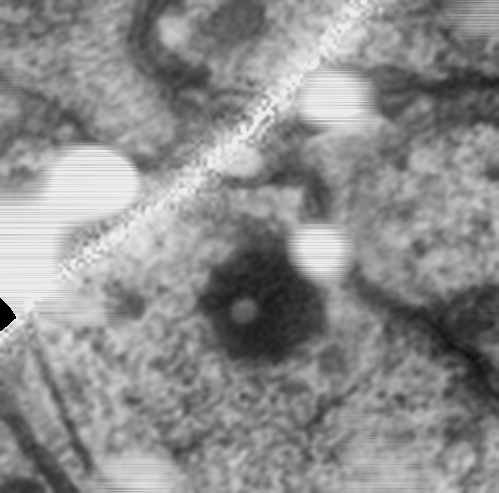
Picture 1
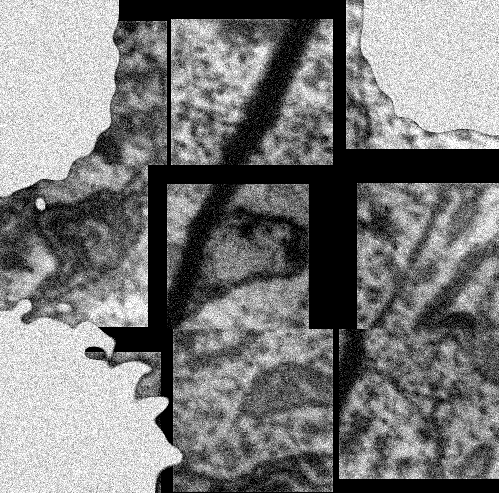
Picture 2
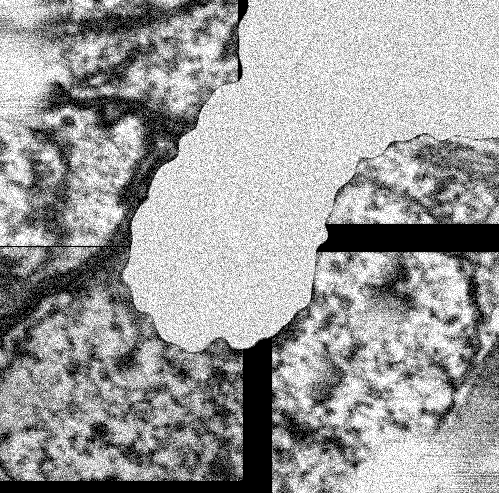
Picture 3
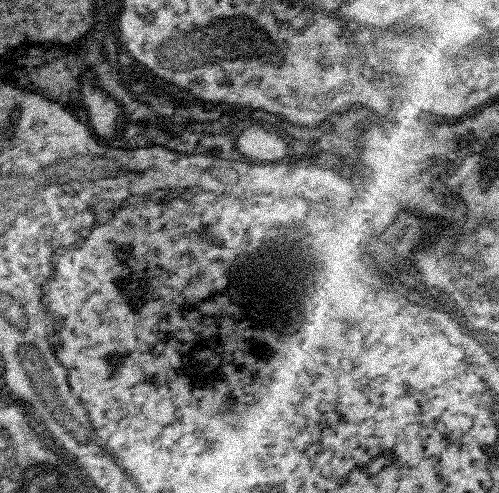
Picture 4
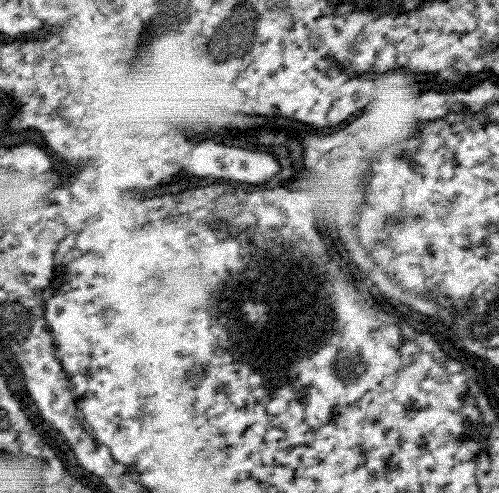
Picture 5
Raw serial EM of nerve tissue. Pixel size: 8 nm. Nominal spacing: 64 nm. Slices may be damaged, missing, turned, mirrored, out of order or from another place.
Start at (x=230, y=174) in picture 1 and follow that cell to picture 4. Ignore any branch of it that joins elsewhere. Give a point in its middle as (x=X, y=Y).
(x=253, y=143)

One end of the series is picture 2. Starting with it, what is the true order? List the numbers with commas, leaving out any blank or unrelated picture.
2, 4, 3, 1, 5

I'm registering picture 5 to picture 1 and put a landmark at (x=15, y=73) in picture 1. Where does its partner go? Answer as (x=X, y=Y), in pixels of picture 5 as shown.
(x=2, y=70)

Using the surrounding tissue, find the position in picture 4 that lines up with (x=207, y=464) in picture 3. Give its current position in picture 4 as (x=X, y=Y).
(x=279, y=484)

